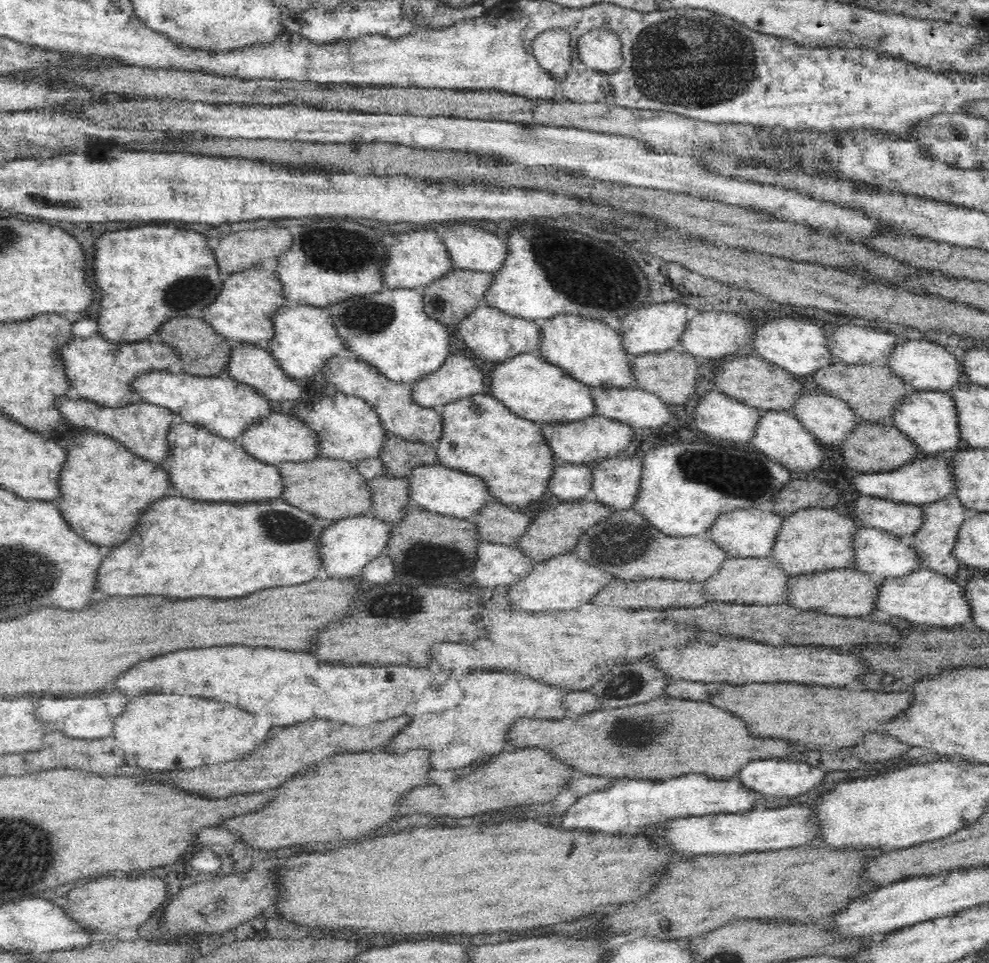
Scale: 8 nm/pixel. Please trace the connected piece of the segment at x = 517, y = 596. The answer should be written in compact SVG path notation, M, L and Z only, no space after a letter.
M576 552L554 556L546 562L536 564L528 576L524 576L518 584L512 584L508 588L508 598L512 606L528 610L528 612L544 612L544 610L572 610L580 604L590 602L590 596L594 592L600 592L606 584L610 584L612 576L608 572L602 572L600 568L594 568L590 564L584 564Z

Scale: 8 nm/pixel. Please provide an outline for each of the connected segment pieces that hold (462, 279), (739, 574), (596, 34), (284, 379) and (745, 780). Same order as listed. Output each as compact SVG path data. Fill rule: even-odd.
M451 268L442 278L426 284L421 288L423 292L423 307L426 315L436 322L443 325L456 324L463 322L464 316L479 308L480 301L486 295L490 282L494 278L493 273L478 272L472 270L462 270Z
M770 556L764 558L727 557L718 572L704 582L704 598L738 602L743 605L772 605L786 601L786 580L788 576Z
M594 28L577 40L579 57L594 71L615 73L624 62L621 33L614 28Z
M233 343L231 348L231 358L226 364L224 376L232 378L239 383L252 387L259 395L265 396L267 400L276 402L294 402L300 397L300 385L293 378L287 376L274 356L270 355L264 345L253 345L248 343Z
M756 760L742 768L742 785L766 794L772 800L786 800L815 793L824 780L824 772L806 762Z

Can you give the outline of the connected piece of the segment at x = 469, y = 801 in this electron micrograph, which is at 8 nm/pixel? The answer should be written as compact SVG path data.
M540 748L500 752L488 764L483 762L482 766L484 768L478 768L476 772L452 782L450 786L446 786L446 790L440 790L438 786L414 788L400 800L400 804L432 816L464 818L488 810L498 810L502 806L550 802L558 796L558 792L566 786L566 782L572 776L570 768L562 768L558 759L552 758L548 751Z

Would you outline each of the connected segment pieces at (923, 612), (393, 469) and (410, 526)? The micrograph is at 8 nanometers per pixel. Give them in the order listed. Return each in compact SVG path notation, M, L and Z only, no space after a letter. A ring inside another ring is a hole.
M918 568L906 576L881 578L874 602L880 612L904 618L917 627L956 627L970 618L970 603L966 602L963 587L926 568Z
M386 434L380 454L386 474L394 477L408 477L410 470L418 464L439 464L437 450L431 443L404 440Z
M416 504L403 509L402 520L391 528L389 535L384 554L394 560L395 580L402 580L410 586L442 586L468 578L470 568L474 568L474 548L478 548L480 543L471 519L439 515Z

